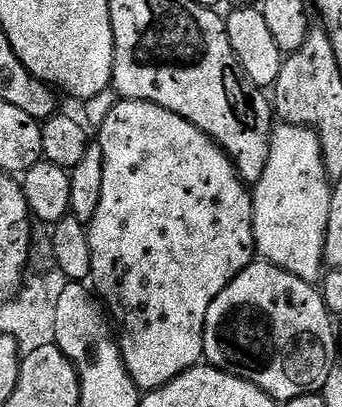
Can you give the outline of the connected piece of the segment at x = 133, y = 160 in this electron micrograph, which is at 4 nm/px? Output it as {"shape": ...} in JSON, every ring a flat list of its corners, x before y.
{"shape":[[117,99,114,110,106,114,104,123,99,125,98,132,100,132,98,143,104,159,102,162,102,200,98,202,98,210,91,224,87,225,90,262,92,263,90,284,114,321,114,328,118,333,120,357,132,381,141,390,161,388,186,370,197,367,204,360,204,323,206,310,210,310,210,302,214,302,214,298,218,298,218,294,222,294,222,290,226,290,226,286,230,286,233,278,248,264,253,263,257,255,258,249,252,225,254,196,249,185,240,179,240,174,233,166,232,159,219,144,213,142,202,130,186,122,186,118,162,106,145,100]]}

